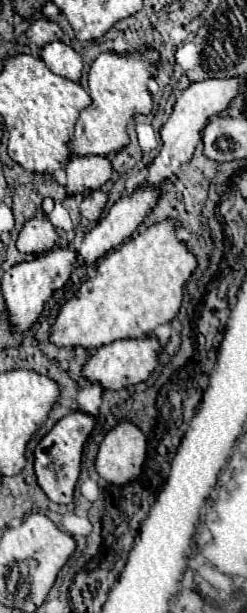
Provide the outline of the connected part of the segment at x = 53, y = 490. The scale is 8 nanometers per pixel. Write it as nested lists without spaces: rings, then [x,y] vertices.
[[[72,412],[58,420],[54,428],[38,442],[34,448],[34,472],[38,486],[48,496],[48,500],[56,504],[70,504],[74,496],[74,486],[80,476],[80,460],[82,460],[82,448],[88,438],[88,434],[94,428],[94,418],[82,412]]]

